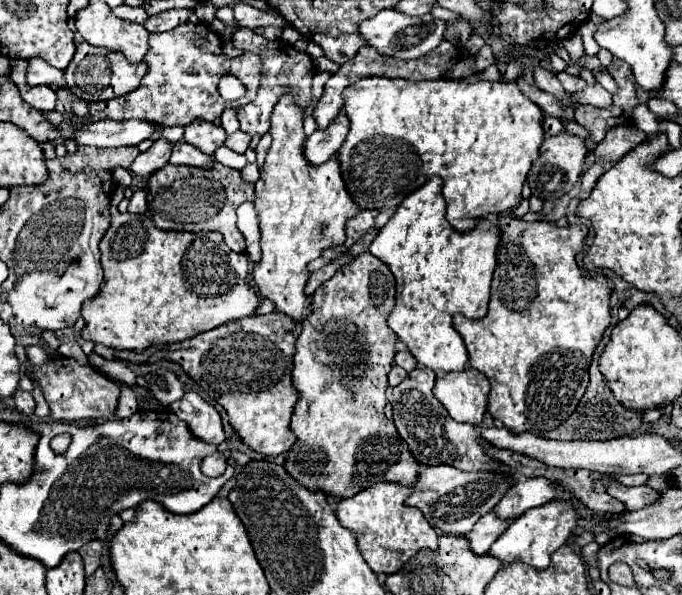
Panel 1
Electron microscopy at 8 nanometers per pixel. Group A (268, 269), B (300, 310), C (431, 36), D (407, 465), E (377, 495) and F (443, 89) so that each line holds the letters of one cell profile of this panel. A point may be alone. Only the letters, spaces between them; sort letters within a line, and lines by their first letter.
A B
C
D
E
F

